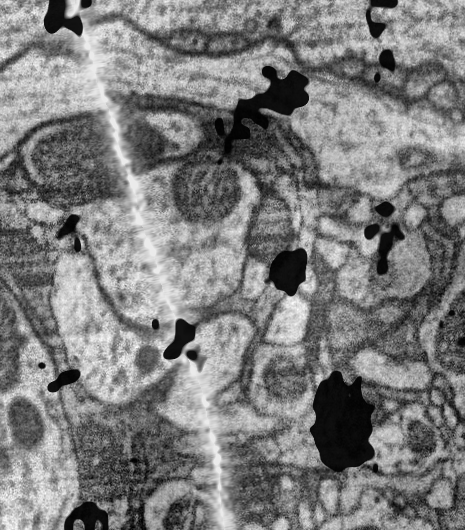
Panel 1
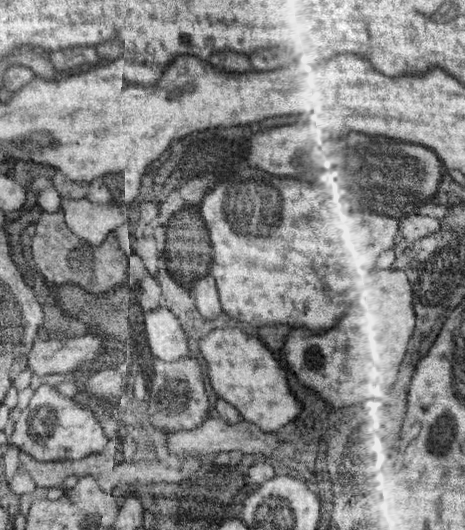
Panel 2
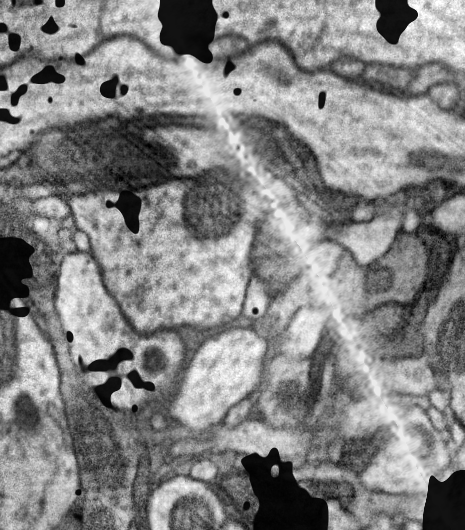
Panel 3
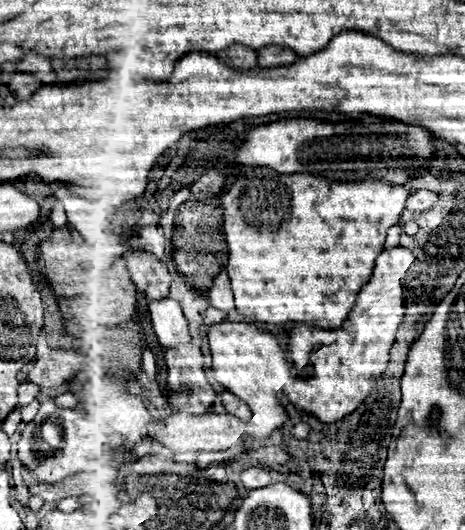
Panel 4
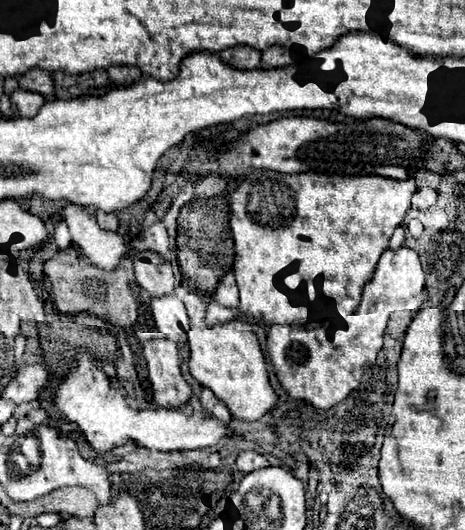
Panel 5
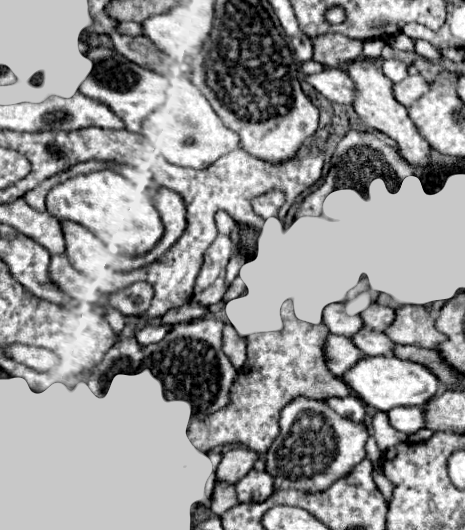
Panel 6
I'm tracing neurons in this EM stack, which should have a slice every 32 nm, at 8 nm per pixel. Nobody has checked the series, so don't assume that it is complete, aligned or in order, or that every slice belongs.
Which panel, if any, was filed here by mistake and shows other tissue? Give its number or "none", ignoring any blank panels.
6

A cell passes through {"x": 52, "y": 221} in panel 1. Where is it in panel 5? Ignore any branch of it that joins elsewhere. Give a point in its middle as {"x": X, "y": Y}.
{"x": 423, "y": 199}

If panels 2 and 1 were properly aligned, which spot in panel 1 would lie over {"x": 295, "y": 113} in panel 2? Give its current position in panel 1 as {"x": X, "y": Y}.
{"x": 166, "y": 97}

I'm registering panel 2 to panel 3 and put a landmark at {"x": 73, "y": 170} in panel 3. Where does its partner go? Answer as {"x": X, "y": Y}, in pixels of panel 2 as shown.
{"x": 395, "y": 188}

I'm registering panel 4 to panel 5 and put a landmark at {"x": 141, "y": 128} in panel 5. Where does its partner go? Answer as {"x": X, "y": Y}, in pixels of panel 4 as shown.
{"x": 132, "y": 128}

